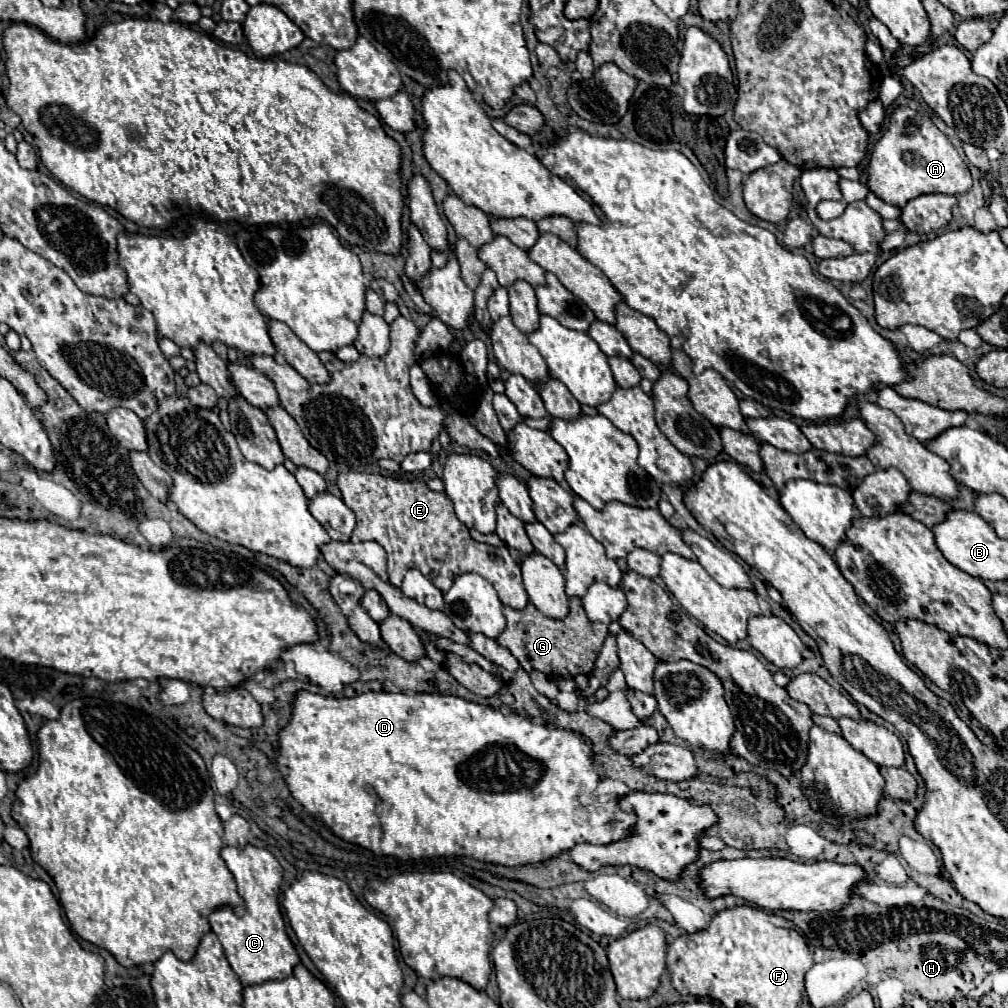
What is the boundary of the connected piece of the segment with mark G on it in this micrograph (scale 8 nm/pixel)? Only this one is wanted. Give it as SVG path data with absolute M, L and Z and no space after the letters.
M577 596L569 598L569 614L563 620L553 620L541 614L531 602L527 602L523 610L503 606L503 614L507 618L507 626L499 634L497 642L517 658L525 672L537 670L549 678L575 678L577 674L589 676L609 632L609 624L589 622L585 608L581 606L581 598Z

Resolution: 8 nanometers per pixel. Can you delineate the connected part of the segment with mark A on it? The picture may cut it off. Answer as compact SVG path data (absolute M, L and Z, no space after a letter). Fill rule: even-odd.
M901 106L893 112L887 132L875 144L867 166L867 178L869 190L883 202L897 208L903 208L909 200L921 194L963 194L971 188L969 168L949 138L931 122L927 114Z

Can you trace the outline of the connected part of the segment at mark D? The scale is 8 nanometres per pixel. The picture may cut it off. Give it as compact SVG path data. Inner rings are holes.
M297 692L293 700L293 718L279 732L279 754L277 766L287 782L289 792L295 800L299 800L305 810L313 816L321 816L327 828L335 832L335 836L359 844L363 848L373 850L375 854L395 856L401 860L419 860L419 858L439 858L439 856L465 856L479 862L499 864L499 866L537 866L545 864L561 854L567 854L577 844L597 844L607 846L609 842L619 842L621 838L629 838L633 834L633 826L637 826L637 818L633 814L621 810L617 806L619 794L597 796L589 804L583 806L583 796L587 788L595 788L595 782L603 778L597 770L597 762L593 758L593 748L589 740L573 730L551 728L545 724L535 724L527 716L519 714L501 714L501 710L483 706L477 702L463 700L459 696L445 696L437 692L425 694L391 694L391 692L365 692L353 698L327 698L311 692Z

